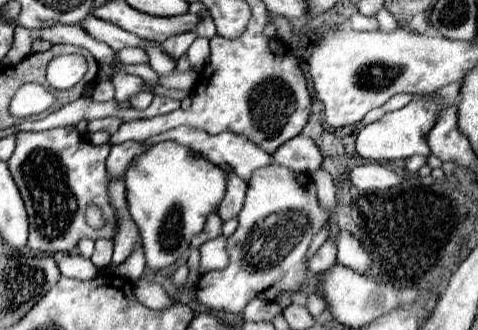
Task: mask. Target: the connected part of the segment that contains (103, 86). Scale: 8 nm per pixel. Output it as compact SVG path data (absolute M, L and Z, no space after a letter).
M99 81L95 85L95 89L91 91L91 97L99 102L111 101L113 99L113 83L111 81Z

